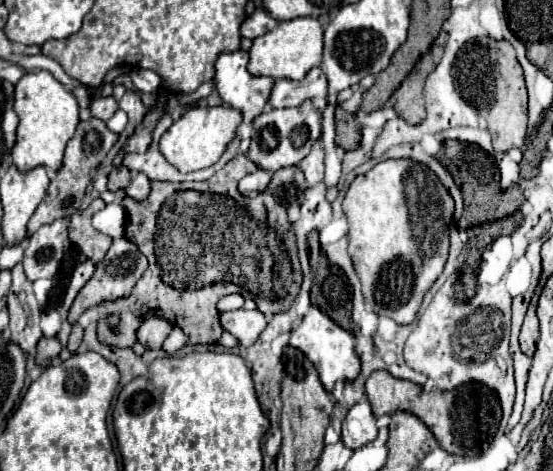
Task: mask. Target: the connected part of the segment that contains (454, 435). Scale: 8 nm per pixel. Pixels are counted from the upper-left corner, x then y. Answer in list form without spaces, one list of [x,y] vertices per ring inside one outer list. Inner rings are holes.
[[[375,371],[365,383],[365,393],[375,417],[391,415],[397,409],[407,411],[423,419],[425,425],[435,435],[435,439],[439,441],[439,445],[447,453],[455,453],[455,455],[479,455],[485,445],[489,447],[501,419],[499,397],[495,397],[491,389],[475,383],[467,383],[457,391],[427,393],[425,397],[425,391],[419,385],[413,385],[411,381],[395,379],[387,371]]]

